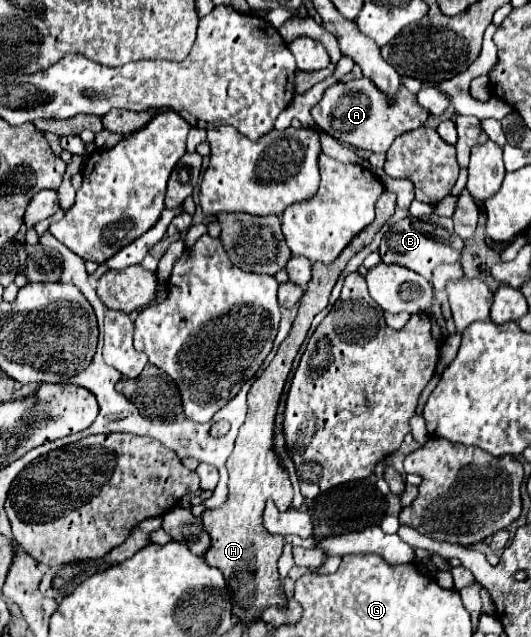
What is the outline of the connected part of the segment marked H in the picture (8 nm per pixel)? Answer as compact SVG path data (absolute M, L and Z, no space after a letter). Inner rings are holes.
M385 191L383 197L379 197L379 201L375 205L375 213L377 213L375 221L367 229L363 229L363 233L359 233L359 237L355 237L355 241L351 241L351 245L347 245L347 249L343 249L343 253L333 263L329 263L329 265L315 263L313 265L313 271L311 271L313 275L311 275L311 281L307 283L307 293L301 299L299 313L295 317L291 333L279 345L277 355L271 361L271 365L261 373L259 379L255 379L255 383L249 389L249 395L247 395L249 413L247 413L245 423L239 429L235 449L227 459L227 471L229 471L227 501L217 509L203 511L203 515L201 515L203 527L207 529L207 533L211 535L211 541L213 541L211 549L207 551L205 561L223 573L227 587L229 587L233 613L241 621L257 619L265 607L271 607L271 605L285 607L287 605L287 599L285 599L281 583L279 583L279 573L277 573L277 559L283 551L283 537L271 535L263 527L263 509L265 509L267 499L273 499L273 503L281 511L289 509L291 501L293 501L293 487L289 481L289 473L283 467L283 463L273 447L275 445L275 415L277 415L277 407L281 401L285 381L287 381L291 365L293 365L293 361L295 361L295 357L305 341L305 335L309 331L313 317L327 307L329 293L331 293L333 285L337 283L341 271L345 269L345 265L349 263L349 259L357 251L361 251L365 245L371 243L375 233L393 215L393 209L395 209L395 193Z

